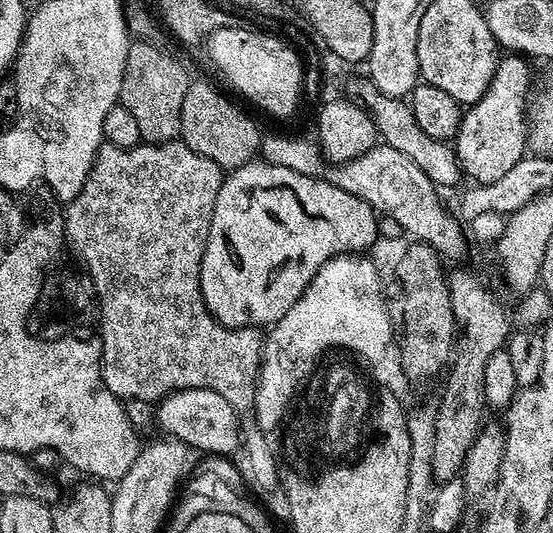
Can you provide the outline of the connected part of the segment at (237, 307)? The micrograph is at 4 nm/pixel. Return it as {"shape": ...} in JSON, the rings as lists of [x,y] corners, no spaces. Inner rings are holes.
{"shape":[[[254,161],[245,163],[241,167],[236,167],[234,171],[228,172],[221,180],[219,197],[215,197],[215,209],[211,213],[211,229],[207,233],[207,245],[203,249],[203,261],[201,262],[201,272],[199,273],[199,285],[201,286],[201,296],[207,305],[207,309],[225,327],[255,327],[258,329],[268,328],[275,324],[299,301],[299,297],[307,289],[307,285],[319,273],[319,269],[329,259],[334,259],[336,255],[346,253],[361,253],[373,242],[378,242],[378,212],[373,210],[367,201],[331,185],[326,179],[312,179],[306,175],[295,173],[291,169],[283,169],[274,163],[264,161]]]}

